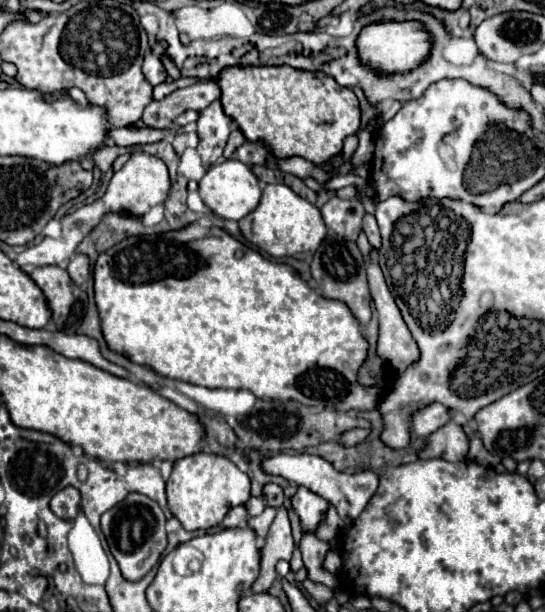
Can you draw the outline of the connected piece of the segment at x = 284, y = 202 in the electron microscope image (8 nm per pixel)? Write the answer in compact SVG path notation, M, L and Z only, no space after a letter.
M268 184L262 192L262 200L254 212L244 216L240 222L240 230L244 238L256 244L260 250L268 252L270 256L294 256L300 260L310 260L316 248L326 238L326 224L322 220L320 210L294 194L284 184Z

